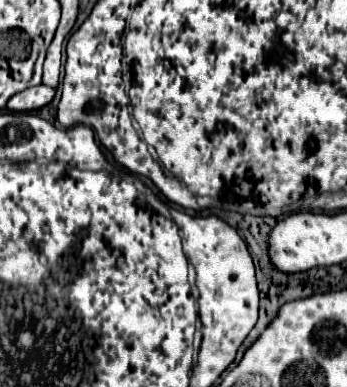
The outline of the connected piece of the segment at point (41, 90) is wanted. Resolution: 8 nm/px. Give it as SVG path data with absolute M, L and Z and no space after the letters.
M37 85L37 87L29 87L21 93L17 93L15 97L9 99L7 109L15 111L15 113L23 113L23 111L35 111L45 107L55 95L55 89L47 87L47 85Z

